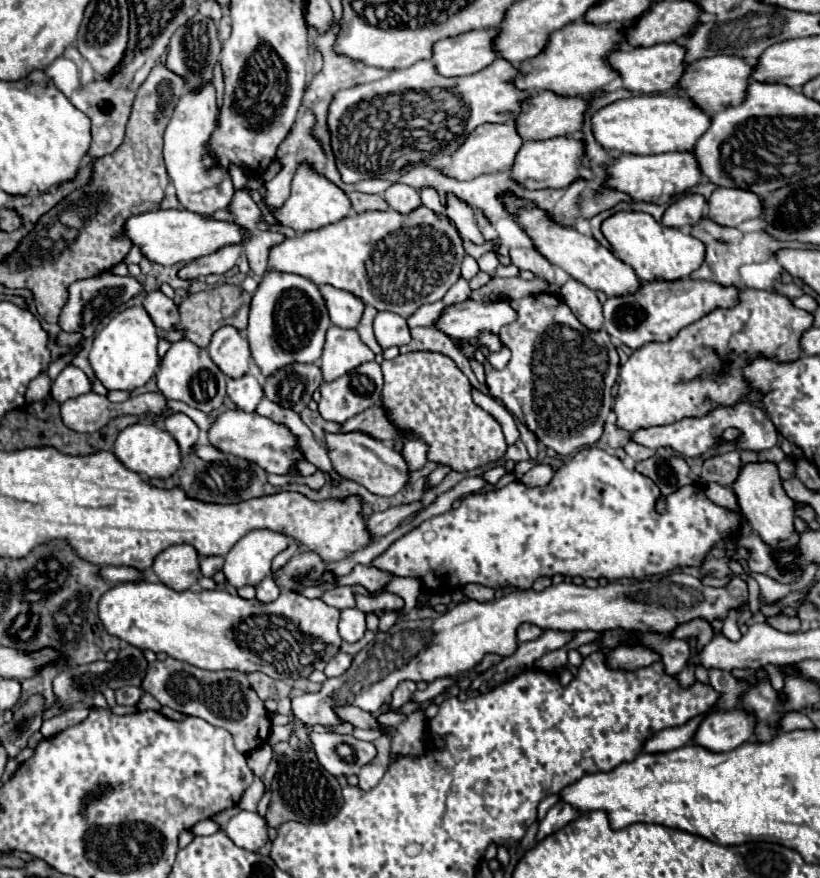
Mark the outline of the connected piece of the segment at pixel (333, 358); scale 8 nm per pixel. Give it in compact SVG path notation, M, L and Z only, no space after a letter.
M338 326L328 328L324 352L320 358L324 380L336 380L370 360L374 360L374 352L360 340L356 330L344 330Z

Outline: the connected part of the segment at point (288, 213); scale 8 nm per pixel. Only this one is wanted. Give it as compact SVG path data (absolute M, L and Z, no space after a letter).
M302 162L293 177L290 197L280 208L270 208L270 214L280 224L290 226L296 232L308 232L308 230L318 230L322 226L328 226L346 218L350 214L350 200L346 192L342 192L324 174L318 174L310 164Z

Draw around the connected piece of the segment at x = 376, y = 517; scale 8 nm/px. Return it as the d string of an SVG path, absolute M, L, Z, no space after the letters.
M408 504L408 506L396 506L396 508L388 508L384 512L376 512L366 520L366 528L372 536L372 540L382 538L386 534L390 534L392 530L396 530L404 520L408 520L410 516L414 516L416 510L420 510L422 504Z

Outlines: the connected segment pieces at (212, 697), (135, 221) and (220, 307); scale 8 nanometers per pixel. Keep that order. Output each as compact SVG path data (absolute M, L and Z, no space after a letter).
M166 658L164 662L156 660L148 664L140 690L152 694L162 706L174 708L188 716L198 716L214 726L226 728L234 736L234 744L242 754L248 754L254 748L260 748L268 742L270 736L270 716L264 708L264 702L258 700L256 692L250 688L246 674L234 670L210 672L196 668L192 664Z
M176 208L176 210L154 210L142 216L132 216L126 222L126 236L136 246L140 246L142 254L152 262L172 266L178 262L190 262L200 256L212 254L224 246L244 244L250 238L250 232L230 220L214 220L184 208Z
M232 288L234 296L214 296L214 290L206 290L206 292L198 292L198 294L190 294L182 304L180 304L180 324L178 328L186 330L186 338L202 348L208 346L212 334L230 324L236 326L238 330L244 330L248 326L248 310L250 310L250 300L252 296L244 290Z

